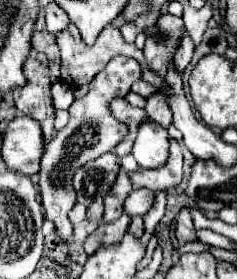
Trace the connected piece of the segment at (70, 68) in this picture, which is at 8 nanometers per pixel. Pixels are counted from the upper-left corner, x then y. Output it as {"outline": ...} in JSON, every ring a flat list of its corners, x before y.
{"outline":[[70,24,64,32,56,34,56,42,58,42,58,48,60,48,61,80,66,82,68,86,72,86,72,88,82,86,82,84,88,84,88,82,110,62,110,58,120,56,120,54,126,56,126,58,134,58,134,60,142,66,142,80,152,84,152,86,156,86,156,88,162,88,162,84,166,84,164,76,158,76,158,74,154,74,154,72,148,68,142,50,138,50,134,44,126,44,124,38,122,38,122,34,120,34,120,30,118,30,116,26,112,26,112,24,106,26,106,28,100,32,100,36,98,36,98,40,96,40,94,46,84,44,84,40,80,38,80,32,78,32,78,28,76,28,74,24]]}

